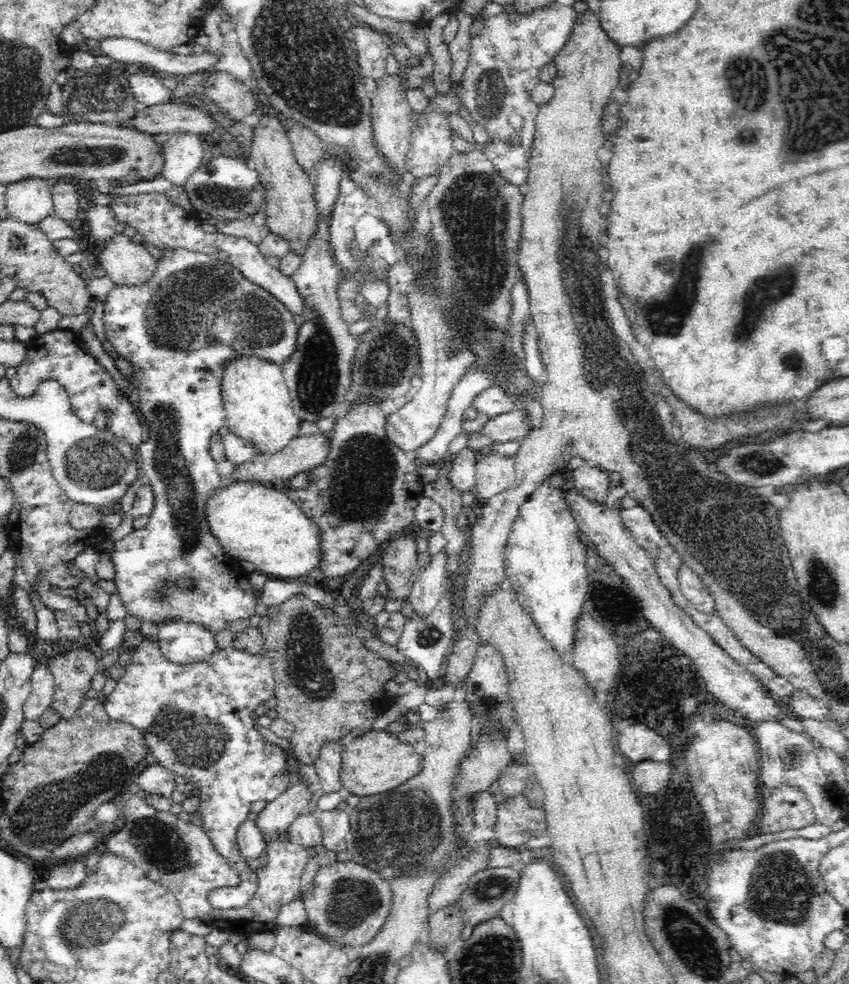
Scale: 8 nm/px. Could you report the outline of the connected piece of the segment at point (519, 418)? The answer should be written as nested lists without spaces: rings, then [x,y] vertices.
[[[522,407],[495,417],[492,417],[479,431],[493,442],[512,442],[516,438],[524,438],[532,432],[532,416],[522,411]]]

